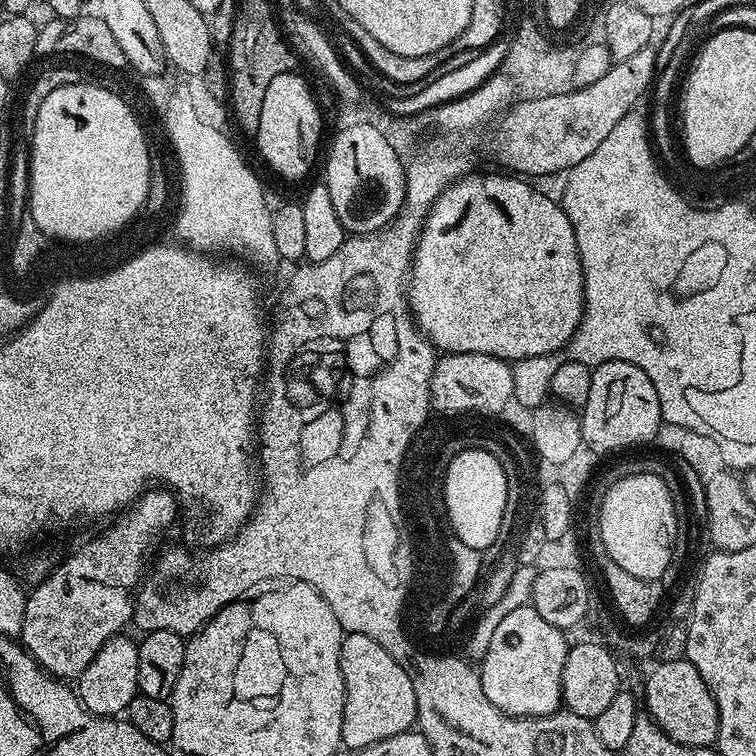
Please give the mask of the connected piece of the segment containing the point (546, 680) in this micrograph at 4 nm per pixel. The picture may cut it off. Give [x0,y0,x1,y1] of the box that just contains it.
[478,607,570,716]

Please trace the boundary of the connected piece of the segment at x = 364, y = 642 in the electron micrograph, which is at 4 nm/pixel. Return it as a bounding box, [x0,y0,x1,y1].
[340,633,416,748]

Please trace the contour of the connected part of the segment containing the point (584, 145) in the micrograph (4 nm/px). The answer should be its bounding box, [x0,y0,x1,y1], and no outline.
[492,43,658,178]

